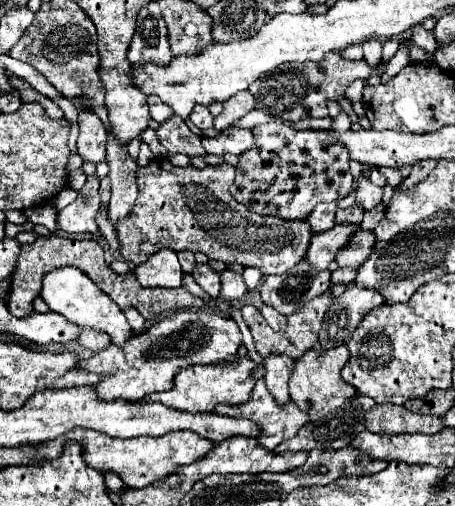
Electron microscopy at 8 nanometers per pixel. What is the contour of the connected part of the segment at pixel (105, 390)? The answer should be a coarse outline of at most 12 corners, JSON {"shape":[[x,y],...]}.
{"shape":[[176,312],[76,368],[100,398],[172,388],[176,372],[234,356],[218,312]]}

